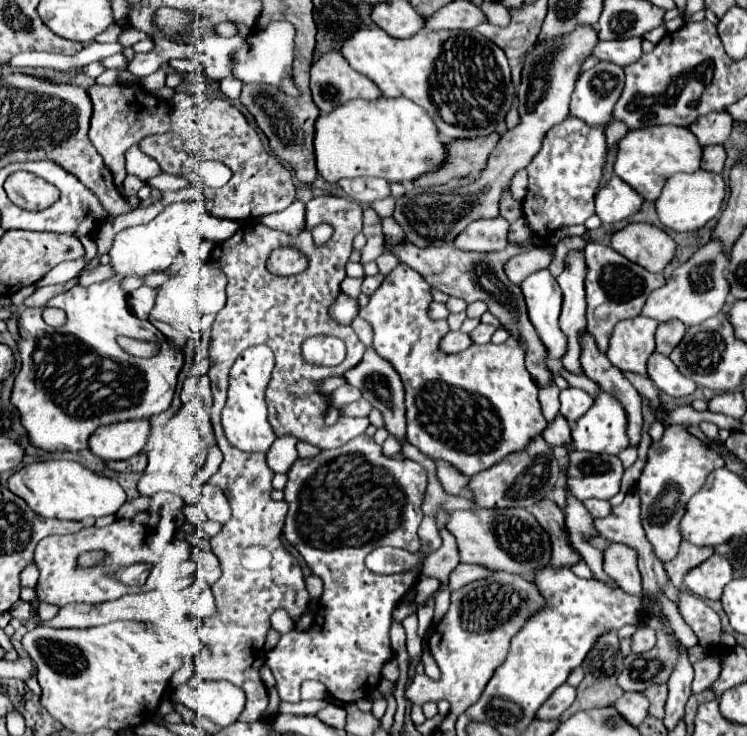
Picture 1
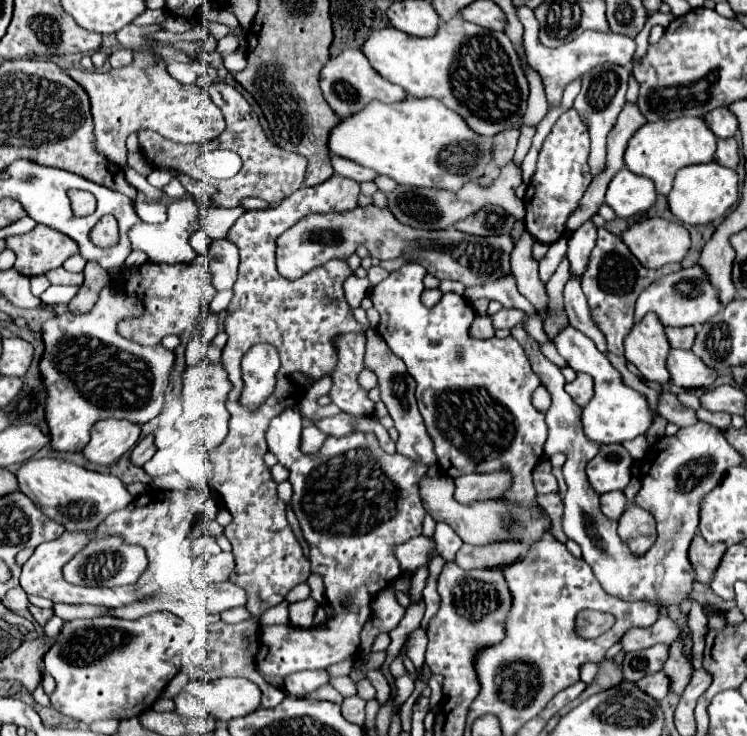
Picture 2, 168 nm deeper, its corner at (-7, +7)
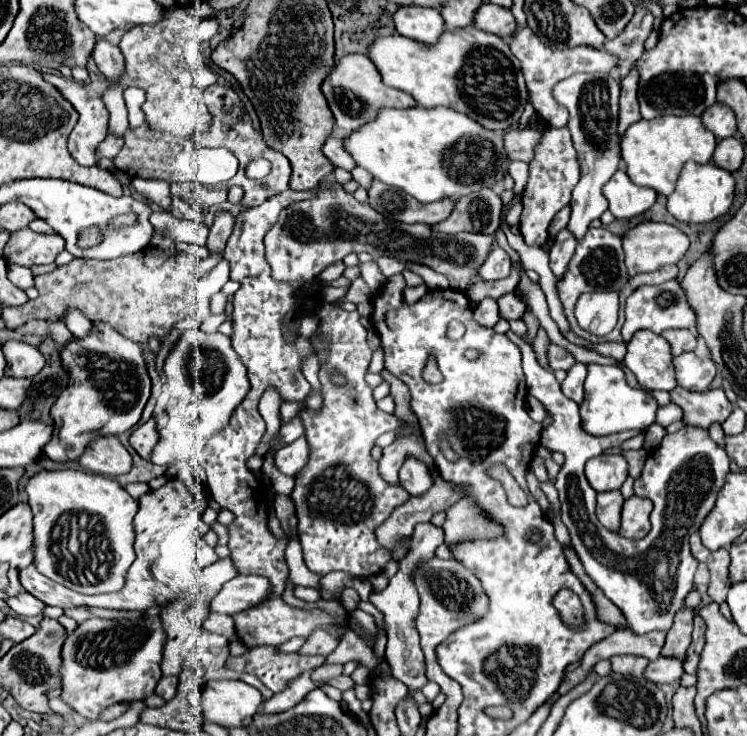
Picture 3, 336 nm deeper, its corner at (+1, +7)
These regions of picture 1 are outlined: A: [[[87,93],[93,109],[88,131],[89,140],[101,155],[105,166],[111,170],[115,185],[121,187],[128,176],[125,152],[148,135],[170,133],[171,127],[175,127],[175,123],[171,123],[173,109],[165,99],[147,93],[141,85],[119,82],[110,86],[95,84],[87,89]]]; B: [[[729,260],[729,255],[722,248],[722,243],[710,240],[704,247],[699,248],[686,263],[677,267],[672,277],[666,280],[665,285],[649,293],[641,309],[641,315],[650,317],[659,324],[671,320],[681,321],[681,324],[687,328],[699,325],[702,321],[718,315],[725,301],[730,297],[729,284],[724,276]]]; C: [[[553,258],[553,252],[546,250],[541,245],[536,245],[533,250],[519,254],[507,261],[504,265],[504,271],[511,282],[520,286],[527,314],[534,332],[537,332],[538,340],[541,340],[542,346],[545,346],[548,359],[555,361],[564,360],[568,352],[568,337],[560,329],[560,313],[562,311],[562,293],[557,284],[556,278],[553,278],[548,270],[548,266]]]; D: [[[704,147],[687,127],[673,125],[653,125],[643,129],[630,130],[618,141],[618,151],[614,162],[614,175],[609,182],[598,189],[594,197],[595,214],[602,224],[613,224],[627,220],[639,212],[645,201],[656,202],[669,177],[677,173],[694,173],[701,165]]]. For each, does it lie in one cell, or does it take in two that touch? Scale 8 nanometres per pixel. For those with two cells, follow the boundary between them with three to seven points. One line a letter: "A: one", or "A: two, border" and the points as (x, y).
A: one
B: one
C: two, border (547, 268), (540, 268), (532, 272), (522, 281), (521, 285)
D: two, border (614, 175), (616, 174), (630, 184), (646, 200)

